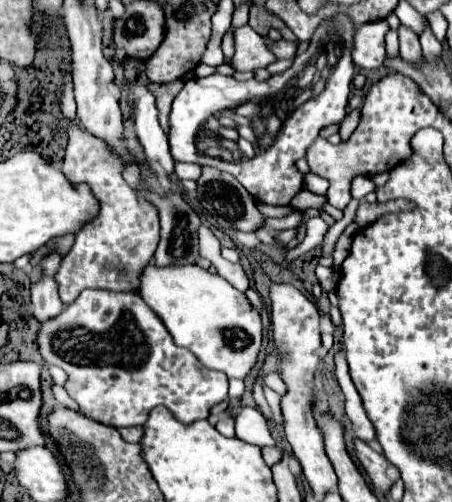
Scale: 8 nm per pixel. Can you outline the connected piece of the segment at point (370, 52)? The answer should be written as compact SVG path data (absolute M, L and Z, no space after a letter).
M386 21L380 23L366 23L356 29L354 47L352 47L352 61L358 67L382 67L386 59L384 51L384 37L390 31Z

